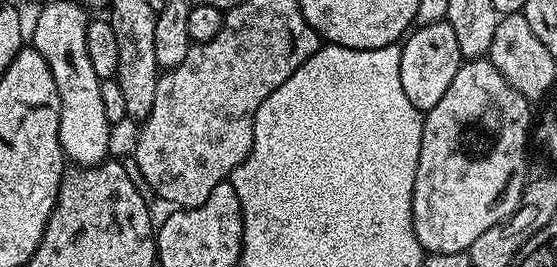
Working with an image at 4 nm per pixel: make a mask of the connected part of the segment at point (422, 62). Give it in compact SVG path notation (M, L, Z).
M447 21L423 24L408 32L400 49L399 77L403 81L403 93L407 93L407 101L411 101L415 109L422 113L429 111L439 105L439 100L443 98L443 93L447 93L451 81L455 81L455 73L459 73L463 62L455 29L451 29Z

